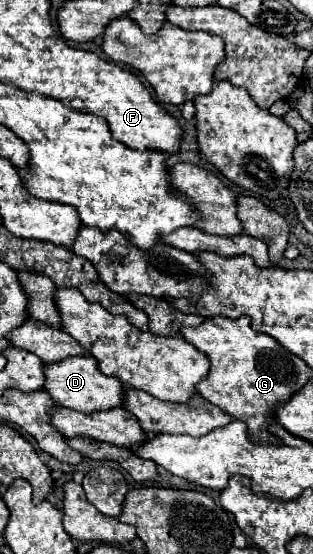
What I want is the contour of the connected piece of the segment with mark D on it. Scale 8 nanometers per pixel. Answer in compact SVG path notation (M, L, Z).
M72 356L72 358L66 358L62 362L46 364L44 374L48 376L48 386L44 386L44 390L60 406L66 406L66 408L72 408L72 410L78 410L84 414L124 406L126 390L124 390L122 382L116 376L102 374L98 364L96 364L96 358L92 358L92 356Z

